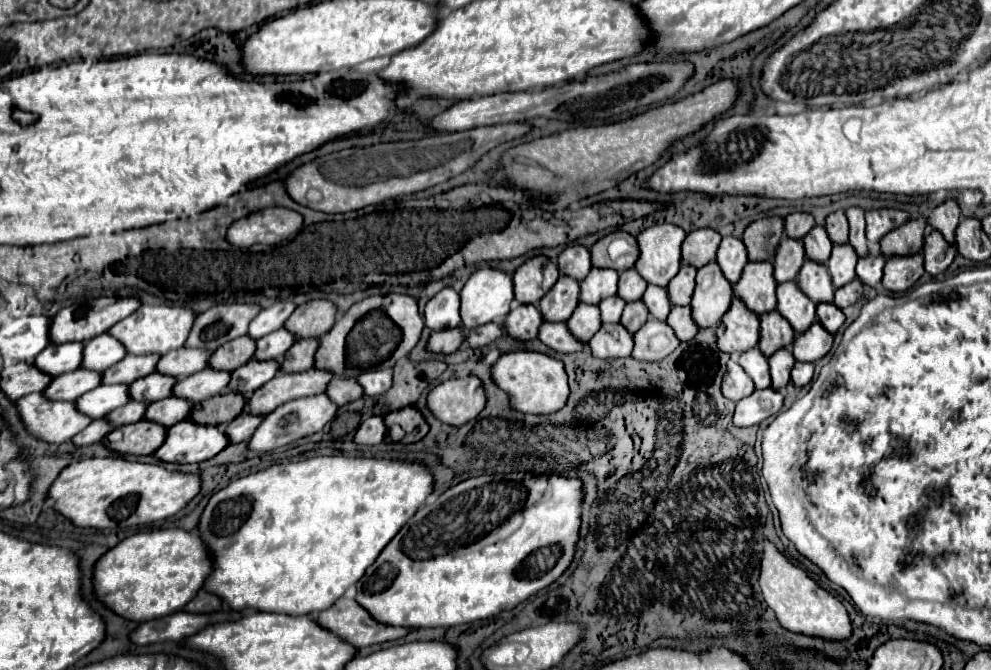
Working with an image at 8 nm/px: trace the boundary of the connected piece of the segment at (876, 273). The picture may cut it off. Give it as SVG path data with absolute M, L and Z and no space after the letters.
M871 252L865 258L859 258L857 262L857 278L861 278L863 284L867 286L877 286L883 276L883 266L887 258L881 252Z

